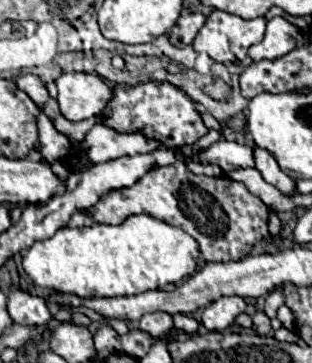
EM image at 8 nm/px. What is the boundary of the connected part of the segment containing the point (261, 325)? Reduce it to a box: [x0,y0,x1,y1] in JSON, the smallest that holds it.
[252,310,272,336]

